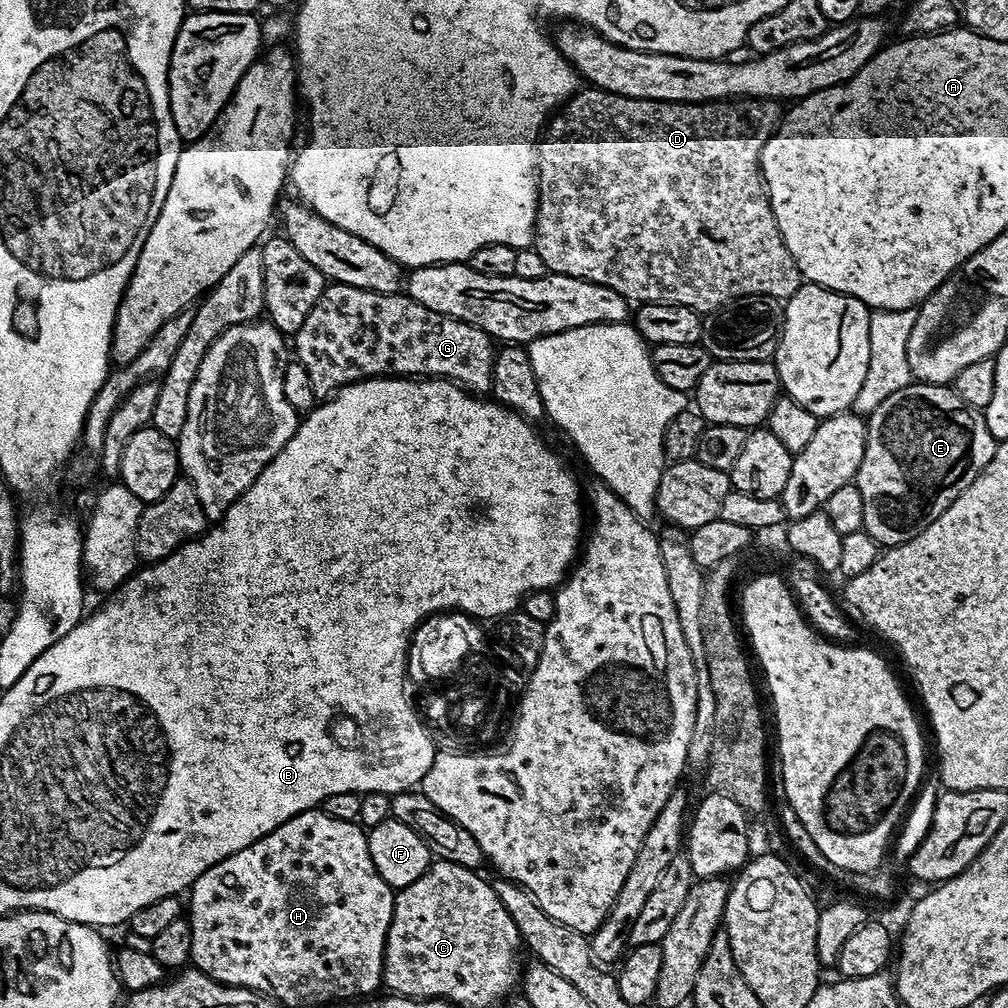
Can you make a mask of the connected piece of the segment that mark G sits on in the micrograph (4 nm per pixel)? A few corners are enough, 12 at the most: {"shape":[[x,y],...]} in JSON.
{"shape":[[335,282],[294,333],[317,398],[374,376],[492,390],[482,329]]}

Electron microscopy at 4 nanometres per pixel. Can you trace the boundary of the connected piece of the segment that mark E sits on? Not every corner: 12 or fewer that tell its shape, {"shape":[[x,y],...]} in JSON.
{"shape":[[908,384],[867,417],[863,531],[905,544],[994,458],[981,409]]}

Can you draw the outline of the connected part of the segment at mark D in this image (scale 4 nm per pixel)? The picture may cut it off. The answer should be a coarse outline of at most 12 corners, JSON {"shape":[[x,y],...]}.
{"shape":[[569,95],[547,271],[701,314],[802,277],[779,105]]}

